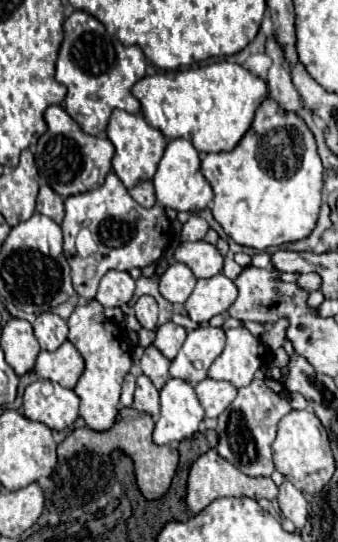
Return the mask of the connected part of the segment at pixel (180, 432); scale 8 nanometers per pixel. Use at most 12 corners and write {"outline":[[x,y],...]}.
{"outline":[[189,382],[161,388],[153,442],[191,438],[205,412]]}

